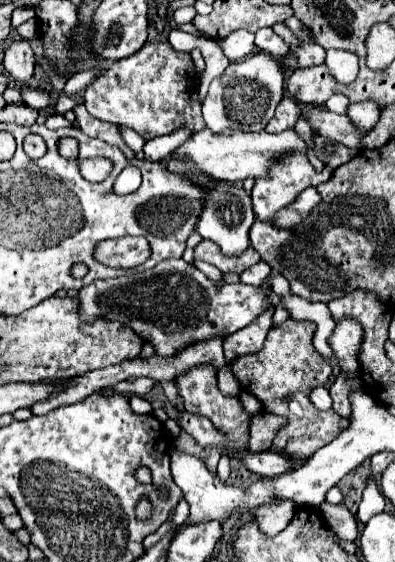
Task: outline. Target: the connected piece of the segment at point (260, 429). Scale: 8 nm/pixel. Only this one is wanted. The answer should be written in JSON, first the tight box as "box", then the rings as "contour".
{"box":[249,414,287,452],"contour":[[[257,414],[251,424],[251,438],[249,438],[249,450],[252,452],[268,451],[273,446],[275,436],[279,430],[287,426],[287,418],[275,416],[275,414]]]}

